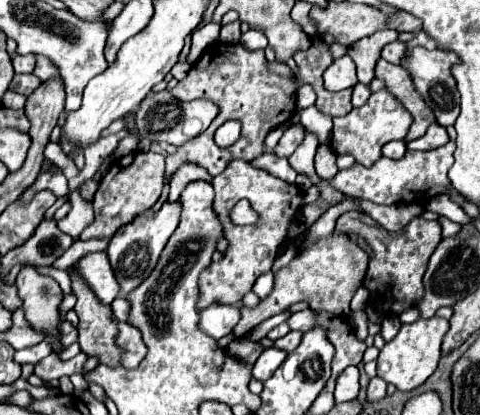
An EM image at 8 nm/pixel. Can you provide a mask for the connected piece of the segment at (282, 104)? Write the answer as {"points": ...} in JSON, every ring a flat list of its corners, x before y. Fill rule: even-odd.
{"points":[[221,41,207,47,203,57,191,67,187,77,183,81,179,81,177,87,171,89,171,95,179,101,192,101,201,99,201,97,205,97,209,101,217,101,217,105,221,107,221,113,215,117,215,121,209,125,209,129,205,133,201,133,199,137,177,147,177,151,173,155,167,155,167,159,165,159,165,187,163,187,159,201,153,205,153,211,159,211,161,205,167,201,169,179,183,163,197,163,197,165,205,167,211,177,215,177,227,167,227,163,231,159,241,157,245,161,253,161,259,155,263,155,267,151,265,149,267,133,291,119,295,95,303,83,309,83,315,89,317,101,321,101,323,113,327,113,331,117,339,117,339,115,347,115,353,109,351,89,341,91,341,93,331,93,323,87,321,75,333,61,327,43,313,41,313,45,307,51,295,53,293,59,299,67,299,73,293,73,291,77,281,77,267,67,267,59,265,59,263,51,249,51,241,43,221,43],[227,119,239,119,243,123,243,129,241,129,241,137,235,145,221,149,215,145,213,135,215,135,217,127,221,127]]}

